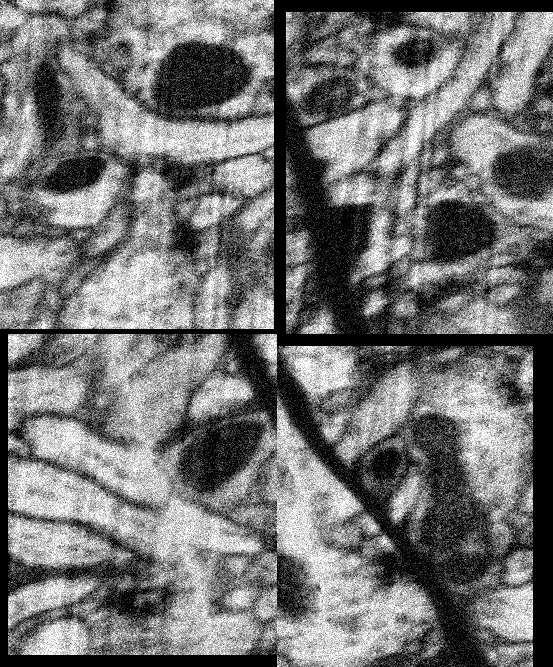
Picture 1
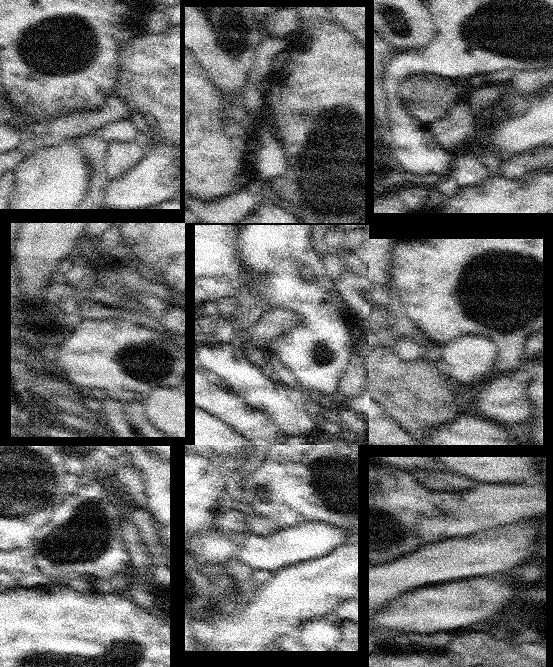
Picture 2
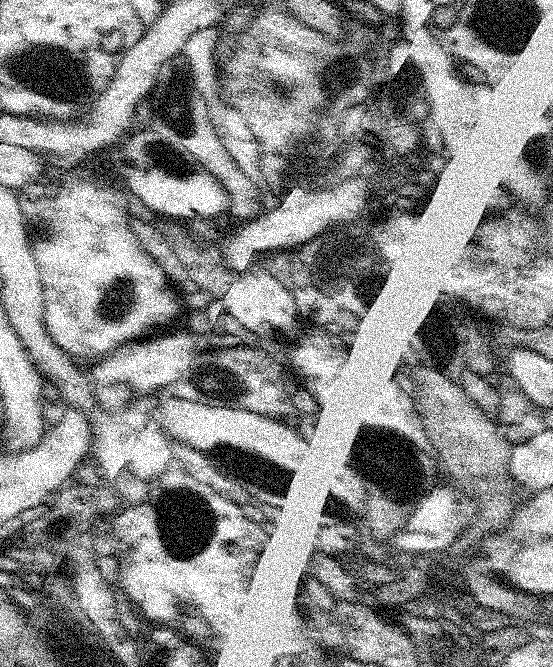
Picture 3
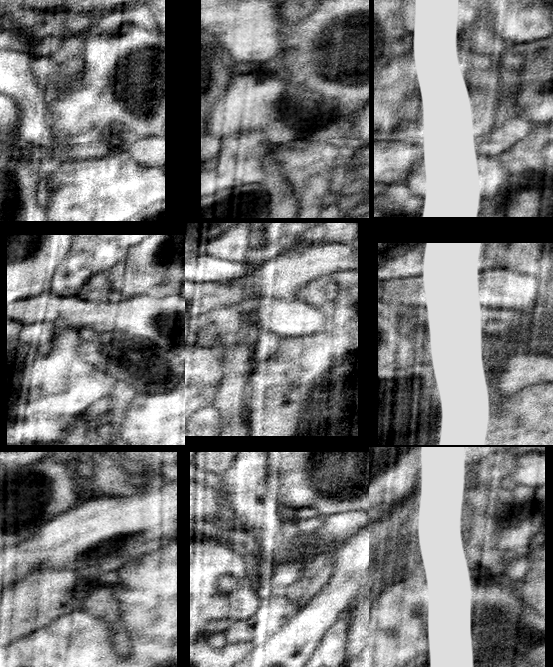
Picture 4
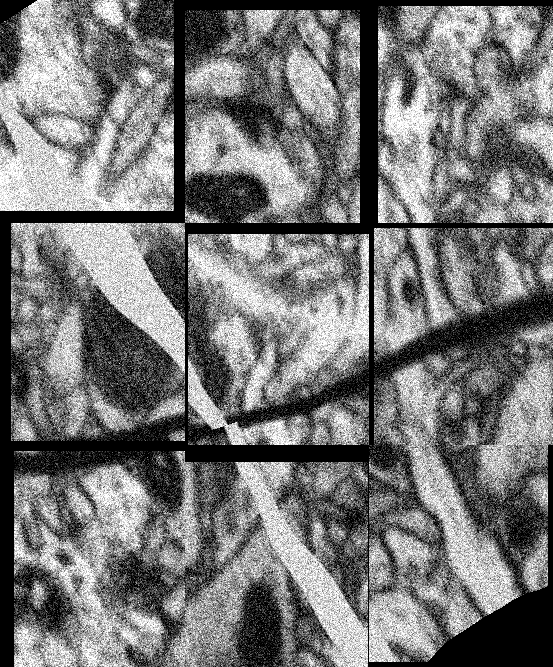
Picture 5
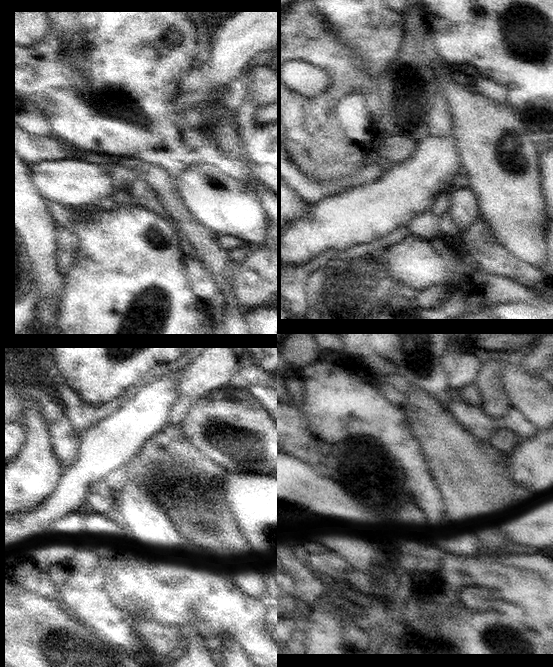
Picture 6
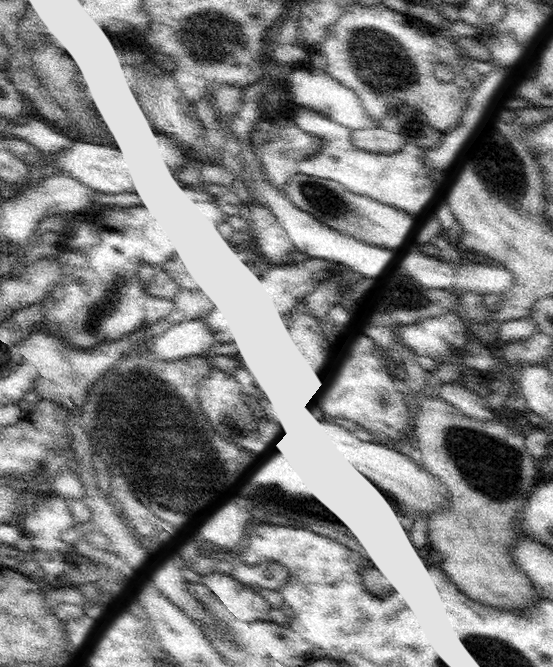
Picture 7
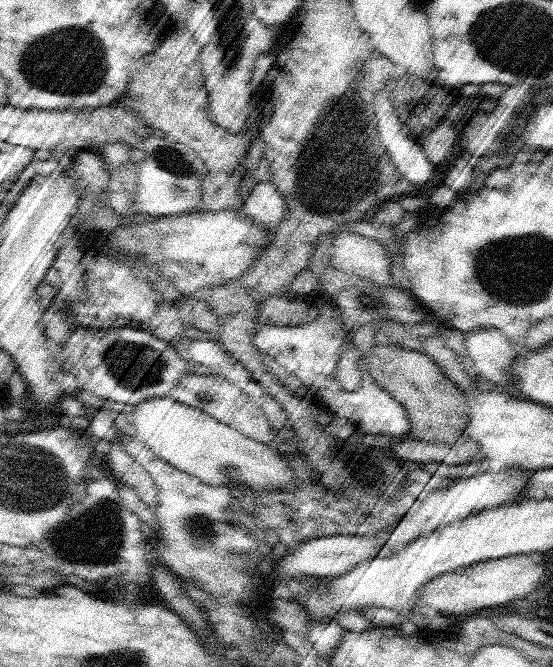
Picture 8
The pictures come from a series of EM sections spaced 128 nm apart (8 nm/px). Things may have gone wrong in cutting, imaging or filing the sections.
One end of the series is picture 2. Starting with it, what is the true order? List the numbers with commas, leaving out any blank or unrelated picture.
2, 8, 1, 3, 6, 5, 7, 4

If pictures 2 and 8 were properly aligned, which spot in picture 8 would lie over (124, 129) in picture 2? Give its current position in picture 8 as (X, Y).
(129, 143)

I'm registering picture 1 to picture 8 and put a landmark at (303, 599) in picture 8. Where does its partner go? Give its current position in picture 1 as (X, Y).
(298, 269)

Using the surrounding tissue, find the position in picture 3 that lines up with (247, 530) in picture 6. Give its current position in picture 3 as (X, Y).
(233, 465)

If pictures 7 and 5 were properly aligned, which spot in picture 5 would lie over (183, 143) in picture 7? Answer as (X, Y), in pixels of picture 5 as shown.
(385, 156)

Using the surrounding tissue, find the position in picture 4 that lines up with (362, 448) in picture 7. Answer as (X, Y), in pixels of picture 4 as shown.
(139, 499)

